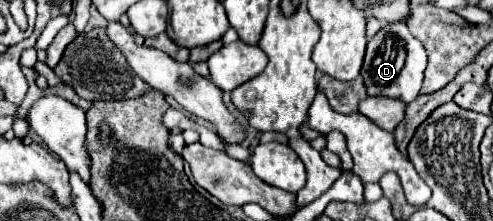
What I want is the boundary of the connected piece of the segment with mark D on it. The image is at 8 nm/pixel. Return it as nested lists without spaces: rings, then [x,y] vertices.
[[[387,24],[367,44],[361,76],[369,96],[387,96],[409,104],[419,96],[425,66],[427,66],[427,52],[423,44],[409,32],[409,28],[405,24]]]

